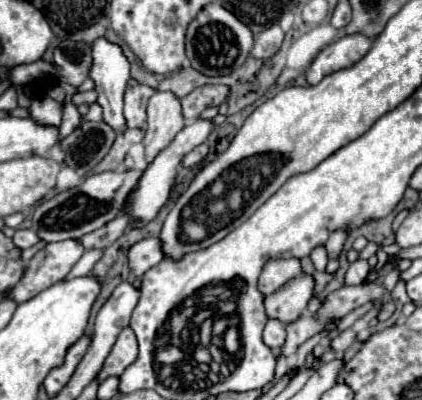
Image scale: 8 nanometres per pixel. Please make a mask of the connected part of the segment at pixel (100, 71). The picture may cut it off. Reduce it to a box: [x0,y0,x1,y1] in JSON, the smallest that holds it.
[91,37,129,133]

